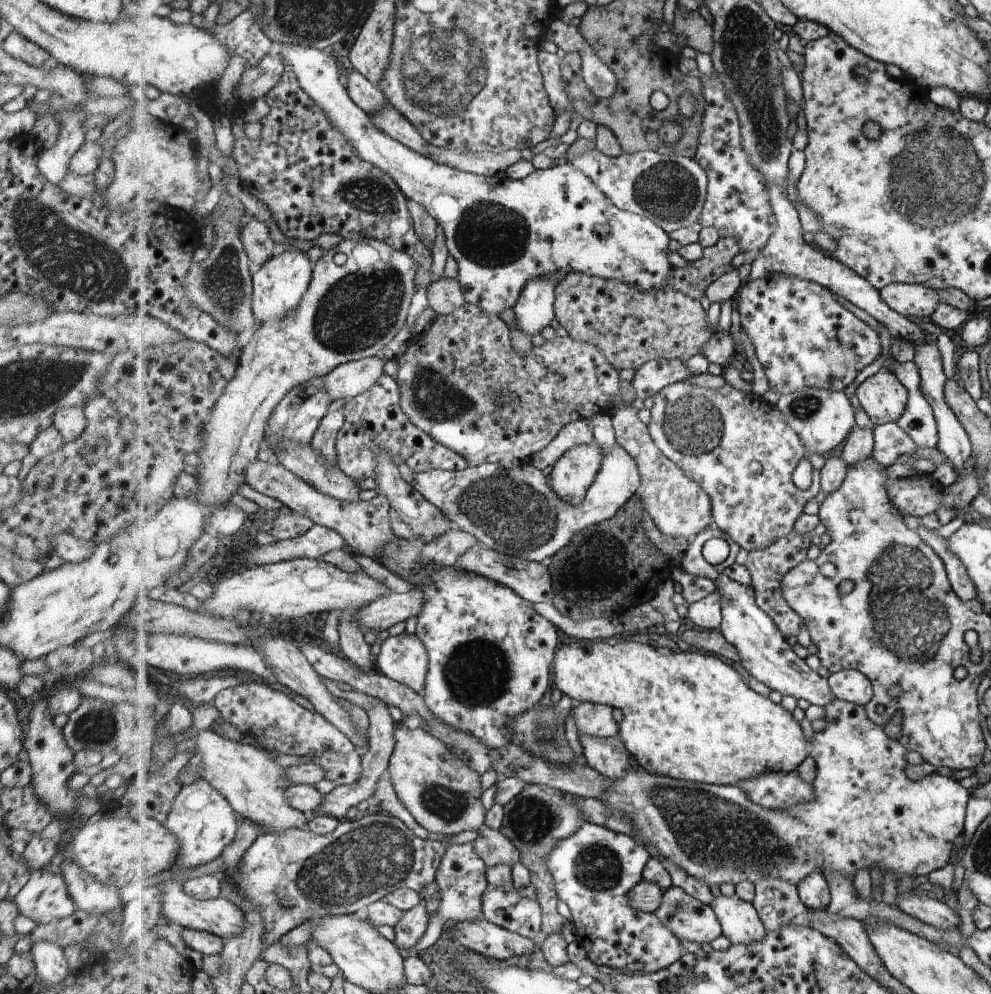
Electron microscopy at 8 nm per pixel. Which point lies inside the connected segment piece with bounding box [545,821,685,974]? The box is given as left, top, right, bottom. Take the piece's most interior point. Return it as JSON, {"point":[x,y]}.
{"point":[595,870]}

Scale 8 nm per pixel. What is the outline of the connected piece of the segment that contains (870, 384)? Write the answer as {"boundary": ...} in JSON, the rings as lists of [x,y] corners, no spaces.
{"boundary":[[[889,369],[867,377],[857,387],[855,394],[875,425],[897,423],[908,406],[909,389]]]}

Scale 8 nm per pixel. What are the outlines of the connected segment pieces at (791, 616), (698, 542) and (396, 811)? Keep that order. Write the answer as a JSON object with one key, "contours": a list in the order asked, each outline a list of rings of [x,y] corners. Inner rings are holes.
{"contours":[[[[795,530],[791,535],[780,538],[775,544],[772,544],[769,548],[759,549],[751,551],[748,556],[749,570],[752,572],[753,586],[756,590],[756,601],[765,612],[769,613],[769,616],[776,620],[781,632],[787,638],[791,635],[797,636],[801,630],[805,629],[804,618],[793,610],[789,606],[789,603],[785,600],[784,590],[782,588],[784,584],[784,578],[788,575],[788,572],[804,563],[807,560],[807,550],[811,548],[811,537],[813,534],[801,536],[797,534]]],[[[717,526],[705,529],[693,539],[693,544],[689,545],[689,550],[685,553],[685,560],[682,560],[681,568],[694,577],[707,578],[718,582],[724,570],[735,564],[735,558],[737,558],[739,550],[741,550],[741,545],[737,544],[729,534],[723,532]],[[711,538],[722,538],[731,544],[731,556],[725,562],[718,564],[717,567],[709,564],[703,556],[703,547],[707,540],[711,540]]],[[[388,770],[382,775],[378,782],[378,787],[373,796],[372,802],[377,804],[380,810],[404,820],[405,824],[408,824],[418,836],[426,838],[425,836],[429,834],[429,831],[415,820],[415,817],[409,812],[409,809],[397,796],[394,784],[388,774]]]]}

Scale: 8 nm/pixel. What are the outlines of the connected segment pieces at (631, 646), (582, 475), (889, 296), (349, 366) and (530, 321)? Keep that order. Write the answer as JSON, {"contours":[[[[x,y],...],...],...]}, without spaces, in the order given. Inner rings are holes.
{"contours":[[[[622,640],[617,643],[609,642],[576,642],[559,646],[556,652],[556,658],[552,664],[553,687],[561,690],[563,695],[569,695],[571,698],[581,703],[601,703],[610,707],[619,708],[624,714],[620,722],[620,734],[624,743],[627,745],[630,754],[635,756],[639,766],[647,769],[649,772],[660,774],[661,776],[673,777],[674,779],[683,779],[698,783],[711,783],[714,785],[737,785],[741,781],[754,779],[763,775],[767,770],[790,773],[799,768],[799,765],[805,758],[811,756],[809,753],[810,742],[806,739],[802,723],[795,720],[795,716],[787,708],[776,704],[771,698],[765,698],[749,688],[743,680],[743,676],[731,666],[727,665],[721,658],[711,656],[711,654],[701,654],[701,652],[673,652],[667,649],[658,649],[651,644],[643,642],[632,642],[631,640]]],[[[596,443],[577,445],[552,467],[549,481],[557,496],[566,503],[580,505],[600,471],[605,451]]],[[[891,283],[880,290],[883,300],[903,316],[930,320],[941,304],[940,291],[915,283]]],[[[382,355],[351,361],[332,370],[322,379],[331,400],[355,398],[370,391],[384,375]]],[[[540,277],[529,282],[512,308],[516,328],[530,337],[541,334],[556,318],[557,280]]]]}

